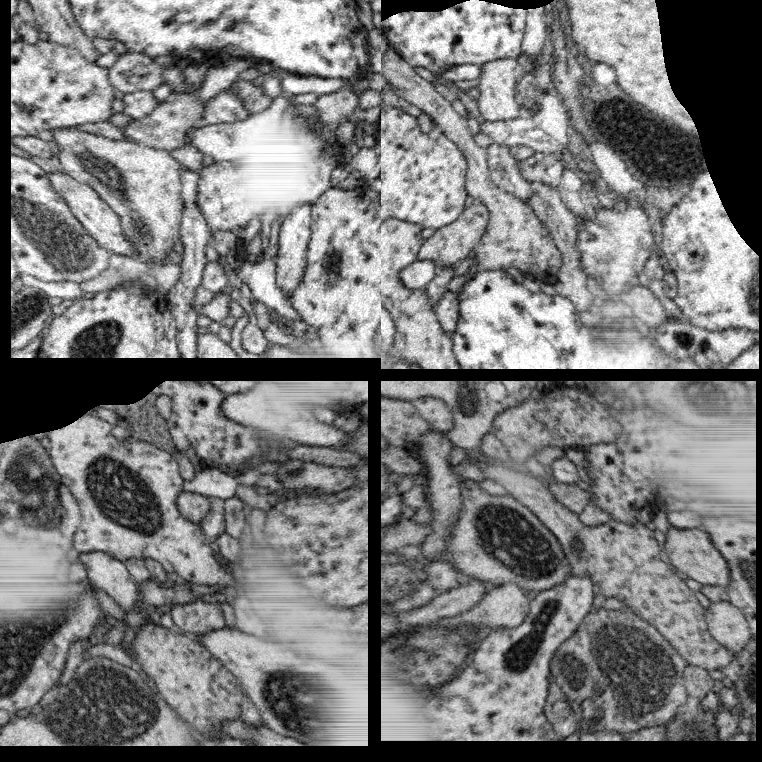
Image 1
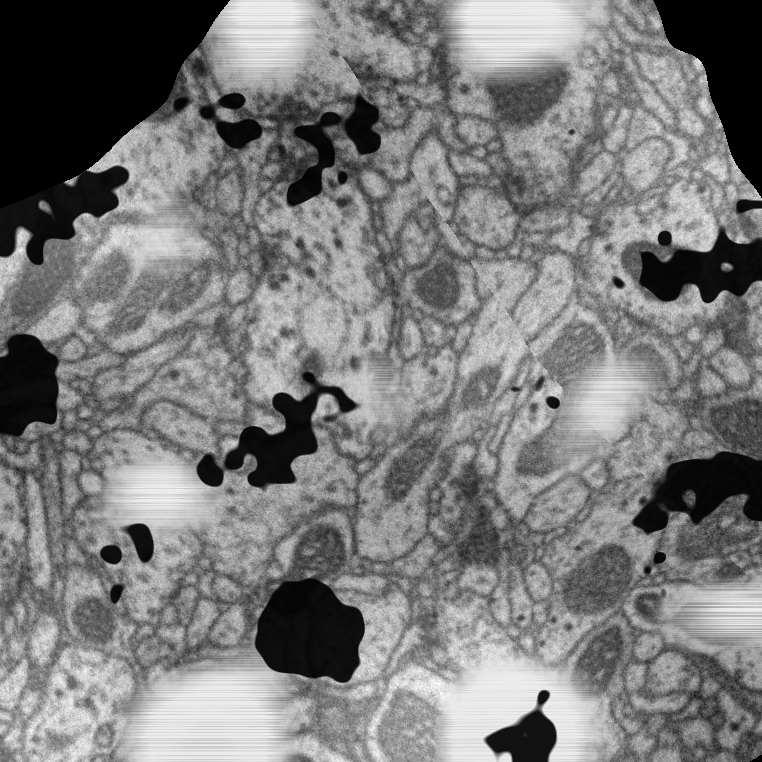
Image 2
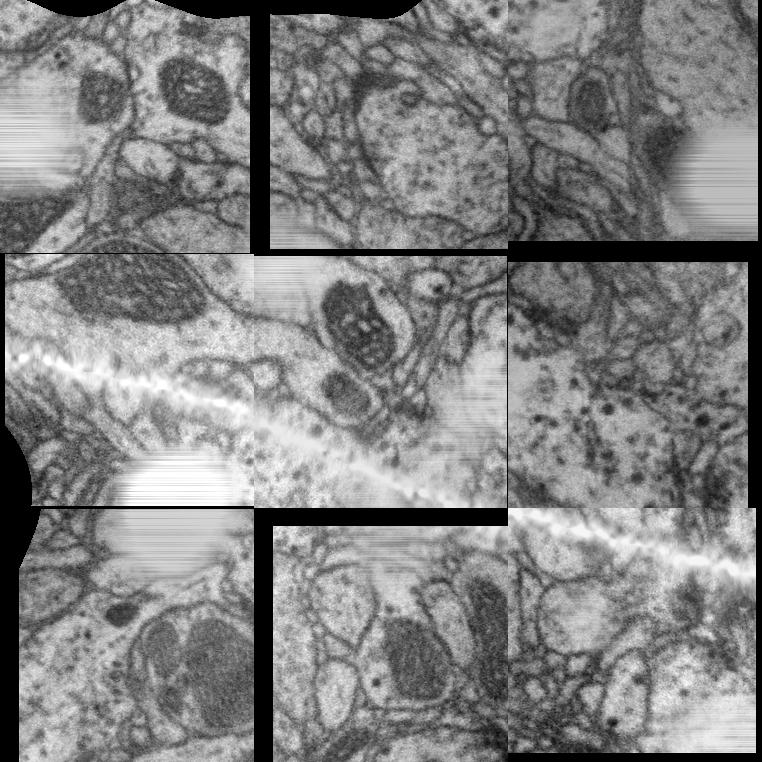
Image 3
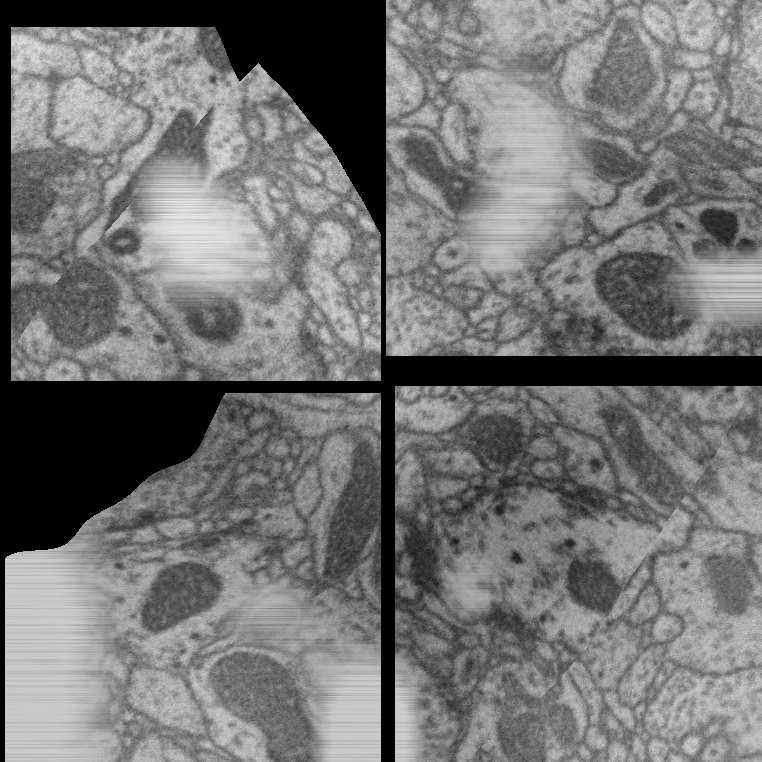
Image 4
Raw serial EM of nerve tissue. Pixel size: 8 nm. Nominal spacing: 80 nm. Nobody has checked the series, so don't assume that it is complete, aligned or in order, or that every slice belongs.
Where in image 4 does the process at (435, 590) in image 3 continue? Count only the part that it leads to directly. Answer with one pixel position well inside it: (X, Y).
(164, 696)

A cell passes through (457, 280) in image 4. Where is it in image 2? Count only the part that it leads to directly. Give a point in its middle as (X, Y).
(205, 613)

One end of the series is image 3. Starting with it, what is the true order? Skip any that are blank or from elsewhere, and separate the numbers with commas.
3, 1, 2, 4

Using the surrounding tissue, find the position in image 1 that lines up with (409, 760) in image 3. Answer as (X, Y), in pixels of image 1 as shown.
(80, 324)

